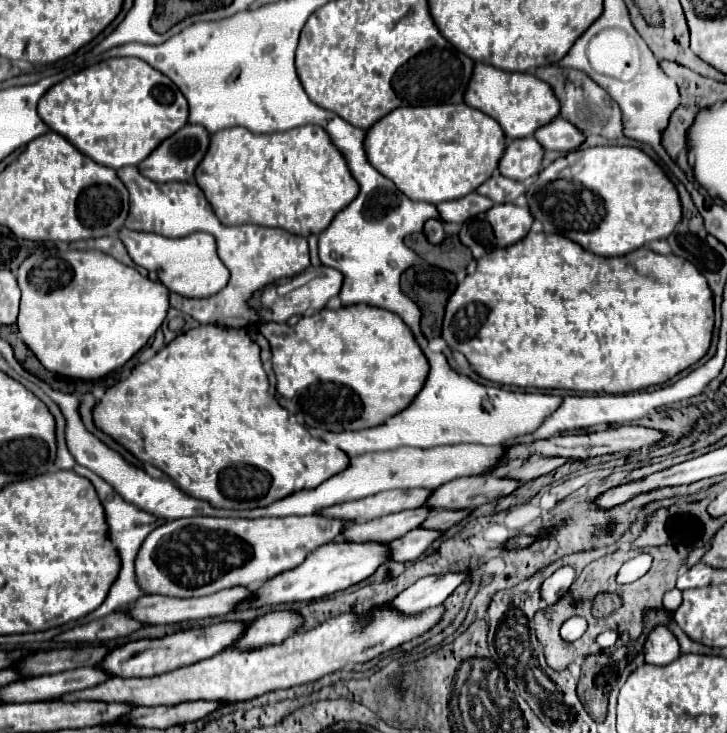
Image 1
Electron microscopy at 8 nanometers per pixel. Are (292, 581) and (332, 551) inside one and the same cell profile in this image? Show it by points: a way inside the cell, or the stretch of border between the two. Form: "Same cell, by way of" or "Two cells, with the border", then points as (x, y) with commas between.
Same cell, by way of (316, 576)

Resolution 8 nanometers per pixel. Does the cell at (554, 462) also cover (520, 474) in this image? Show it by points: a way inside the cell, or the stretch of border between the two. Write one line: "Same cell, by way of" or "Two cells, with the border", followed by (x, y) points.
Same cell, by way of (537, 465)

